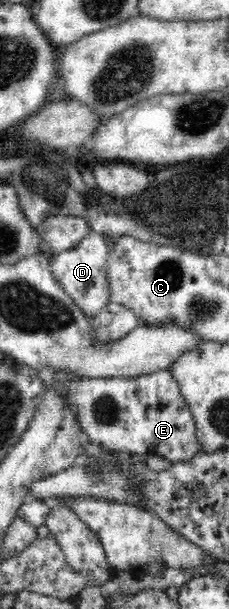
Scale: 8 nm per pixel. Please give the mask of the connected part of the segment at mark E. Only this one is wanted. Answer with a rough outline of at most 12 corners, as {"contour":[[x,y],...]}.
{"contour":[[170,370],[72,381],[104,448],[173,463],[200,450]]}

